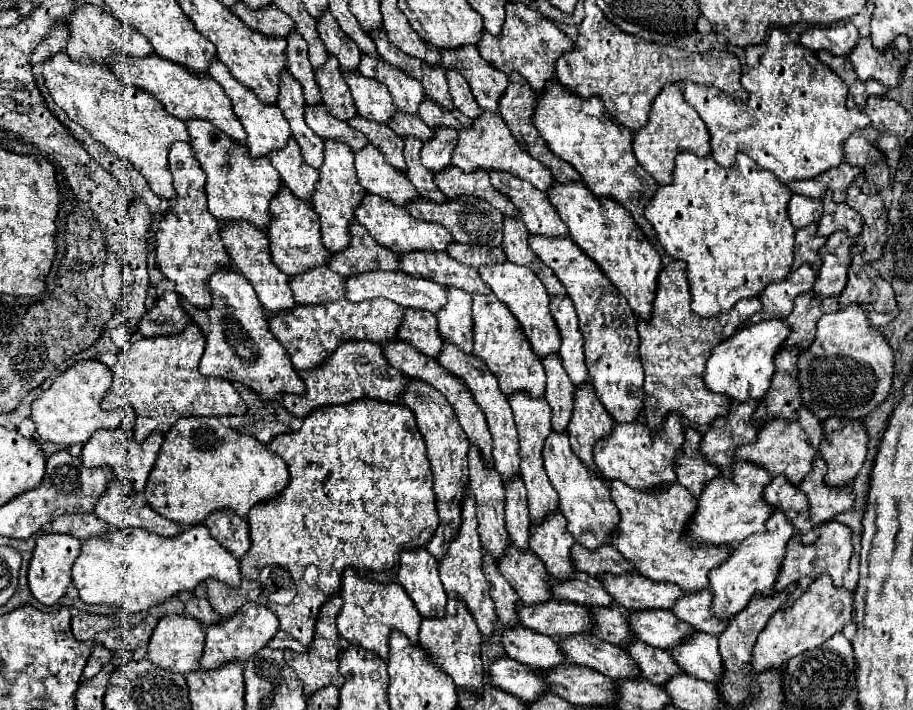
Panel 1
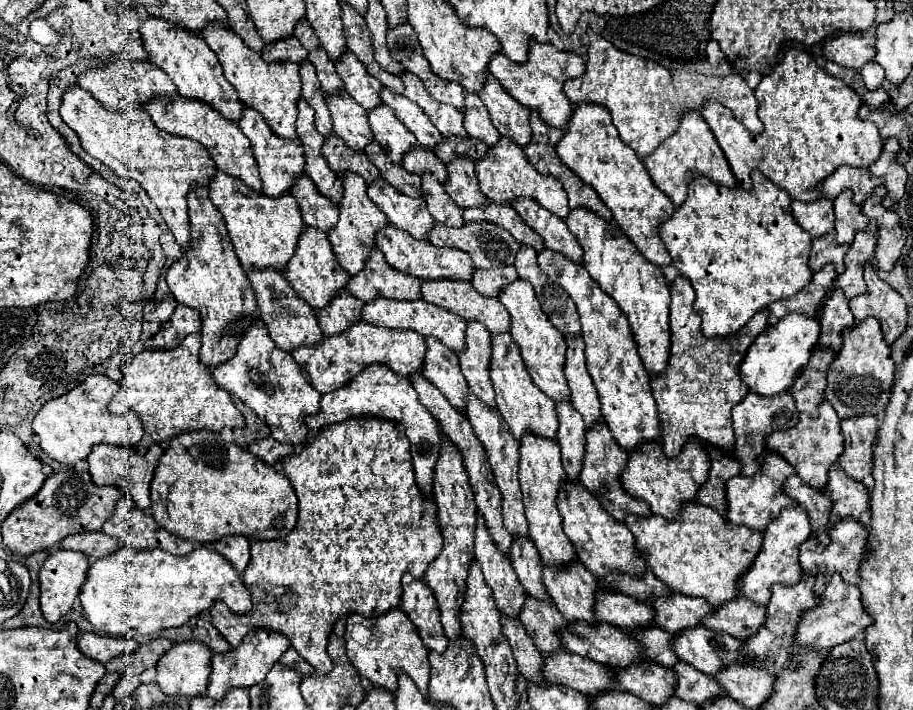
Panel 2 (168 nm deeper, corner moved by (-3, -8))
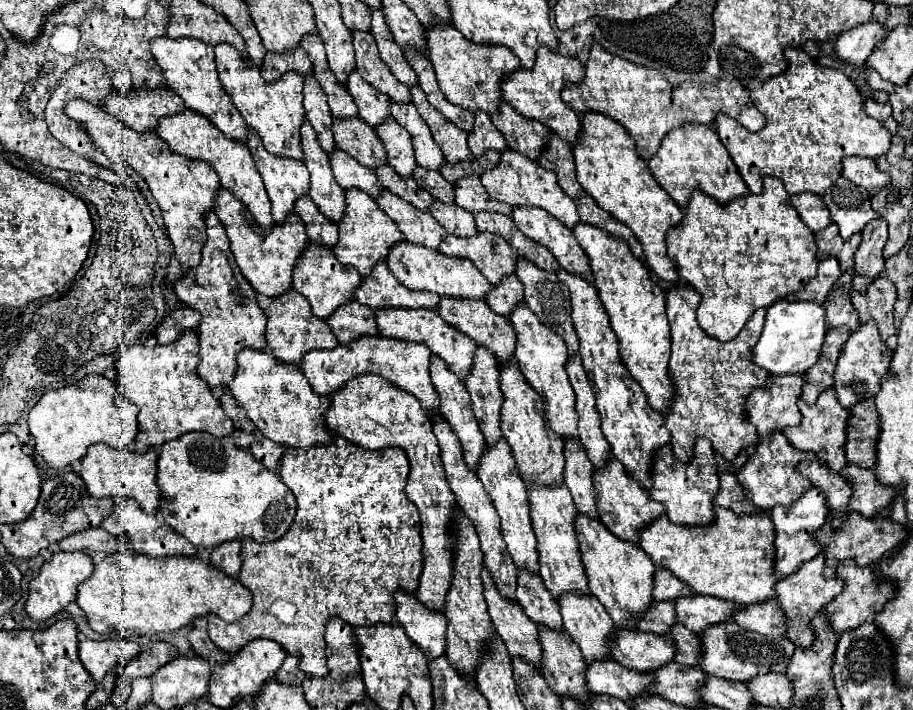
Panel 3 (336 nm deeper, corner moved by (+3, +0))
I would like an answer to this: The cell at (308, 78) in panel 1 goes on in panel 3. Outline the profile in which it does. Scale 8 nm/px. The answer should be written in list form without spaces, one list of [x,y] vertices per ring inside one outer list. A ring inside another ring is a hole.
[[[305,75],[305,85],[303,85],[303,105],[305,105],[305,113],[307,113],[307,119],[311,121],[315,133],[317,133],[317,139],[321,143],[321,147],[331,153],[333,147],[335,147],[335,141],[333,141],[333,133],[331,133],[331,123],[333,123],[333,117],[331,117],[331,109],[327,107],[327,97],[323,95],[323,89],[319,87],[315,75]]]

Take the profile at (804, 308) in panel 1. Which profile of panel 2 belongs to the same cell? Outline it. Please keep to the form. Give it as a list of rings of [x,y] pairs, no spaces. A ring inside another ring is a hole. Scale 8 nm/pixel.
[[[833,289],[827,295],[825,307],[819,313],[819,319],[821,319],[821,345],[831,347],[833,351],[839,351],[839,347],[843,345],[841,333],[847,327],[855,325],[855,317],[849,309],[849,301],[841,293],[841,289]]]

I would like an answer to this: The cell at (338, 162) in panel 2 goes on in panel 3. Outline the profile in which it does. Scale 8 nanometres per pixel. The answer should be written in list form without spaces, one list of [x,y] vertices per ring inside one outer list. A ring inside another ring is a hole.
[[[335,147],[335,151],[331,151],[329,159],[331,159],[331,169],[335,175],[335,181],[343,189],[357,187],[371,197],[377,197],[381,193],[381,183],[379,183],[375,171],[371,171],[371,167],[359,165],[355,159],[351,159],[351,155],[343,153],[337,147]]]

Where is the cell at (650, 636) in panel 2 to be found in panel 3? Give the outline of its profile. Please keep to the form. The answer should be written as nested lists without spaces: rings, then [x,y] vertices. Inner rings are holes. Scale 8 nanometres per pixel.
[[[675,623],[669,631],[671,641],[675,643],[675,661],[677,663],[685,663],[685,665],[697,665],[699,661],[699,639],[695,639],[697,633],[691,633],[689,629],[685,629],[683,625]]]

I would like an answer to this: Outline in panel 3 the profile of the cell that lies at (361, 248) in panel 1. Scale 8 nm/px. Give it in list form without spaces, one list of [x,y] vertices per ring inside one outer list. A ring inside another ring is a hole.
[[[377,263],[371,275],[363,277],[363,283],[355,289],[355,299],[371,309],[383,307],[405,307],[405,309],[437,309],[439,295],[431,295],[431,291],[411,291],[399,283],[387,263]]]

